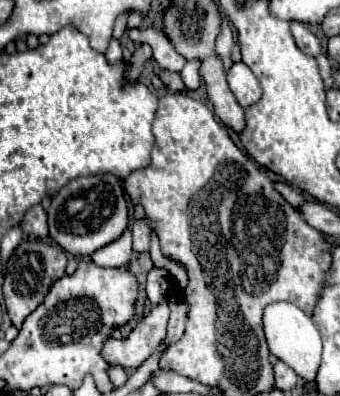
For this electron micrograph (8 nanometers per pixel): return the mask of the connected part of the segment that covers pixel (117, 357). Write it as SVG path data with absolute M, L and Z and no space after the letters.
M160 303L132 329L130 337L124 341L108 339L102 349L106 361L122 367L140 367L164 343L168 317L168 305Z

